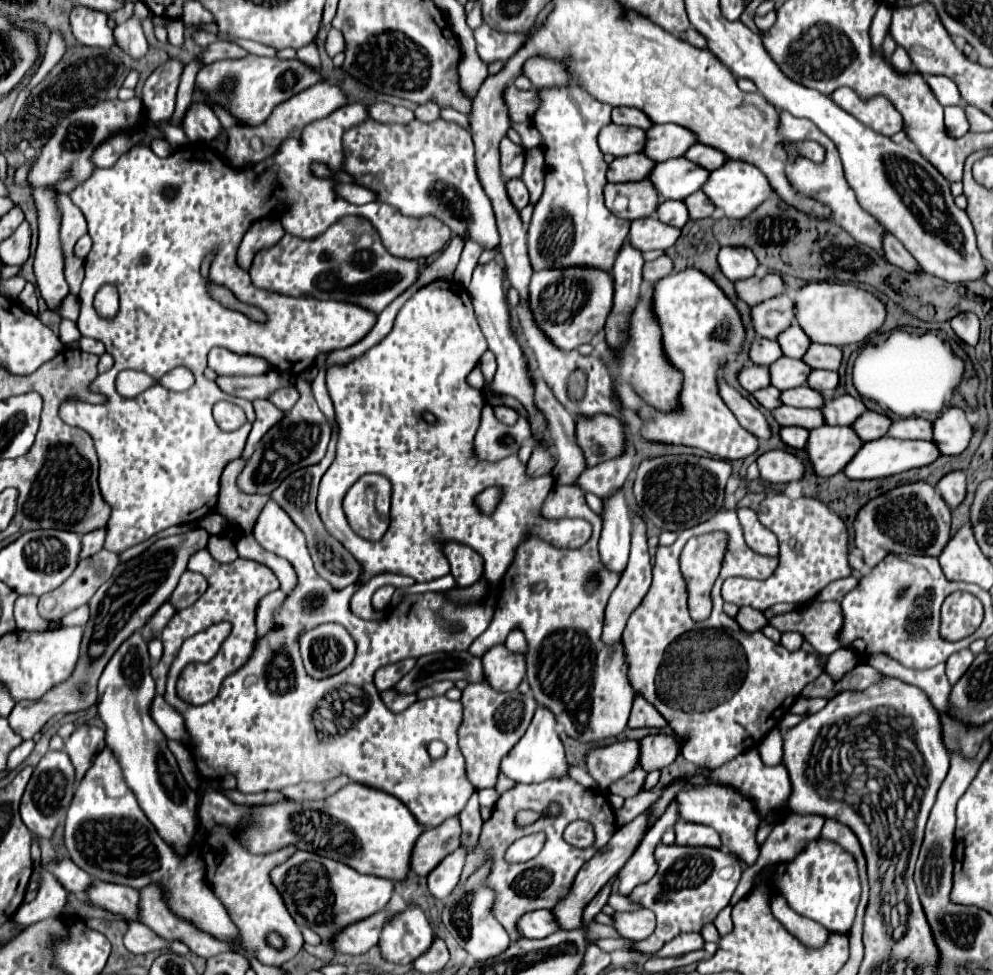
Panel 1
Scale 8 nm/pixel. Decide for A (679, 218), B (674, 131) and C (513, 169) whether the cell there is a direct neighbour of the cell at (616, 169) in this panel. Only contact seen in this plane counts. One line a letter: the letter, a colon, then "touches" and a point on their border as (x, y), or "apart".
A: apart
B: touches (648, 156)
C: apart

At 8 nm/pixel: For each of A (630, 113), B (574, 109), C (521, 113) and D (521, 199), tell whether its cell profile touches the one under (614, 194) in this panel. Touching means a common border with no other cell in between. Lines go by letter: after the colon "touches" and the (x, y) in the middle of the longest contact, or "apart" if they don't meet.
A: apart
B: touches (608, 208)
C: apart
D: apart

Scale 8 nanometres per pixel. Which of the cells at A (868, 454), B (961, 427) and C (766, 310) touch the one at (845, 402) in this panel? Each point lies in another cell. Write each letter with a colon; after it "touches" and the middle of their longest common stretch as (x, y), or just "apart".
A: apart
B: apart
C: apart

